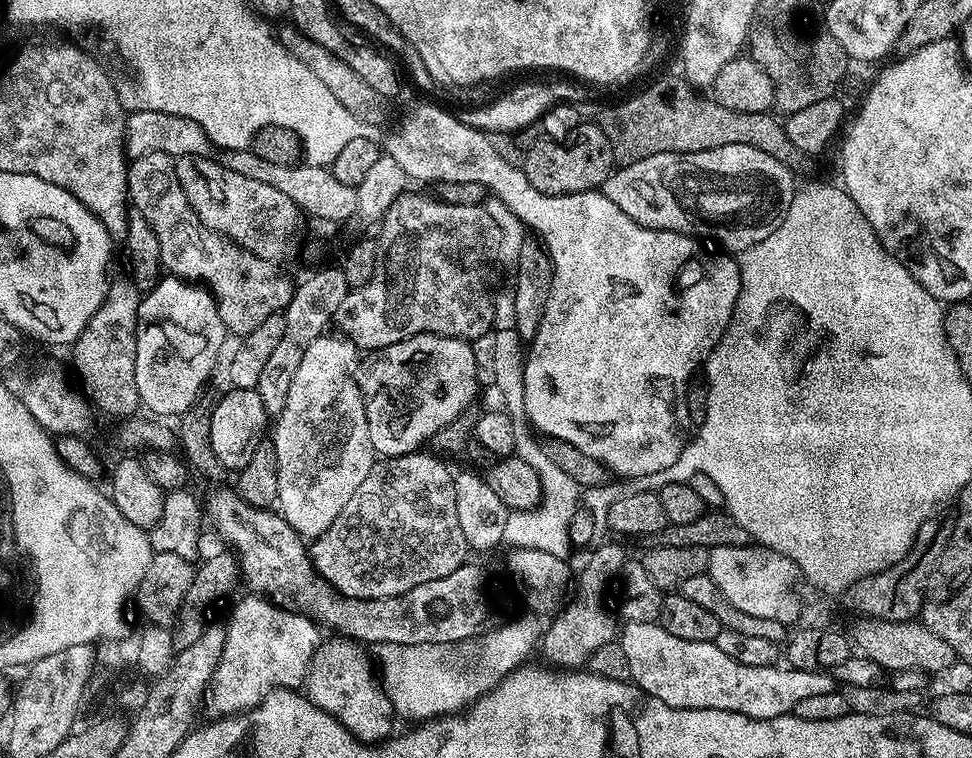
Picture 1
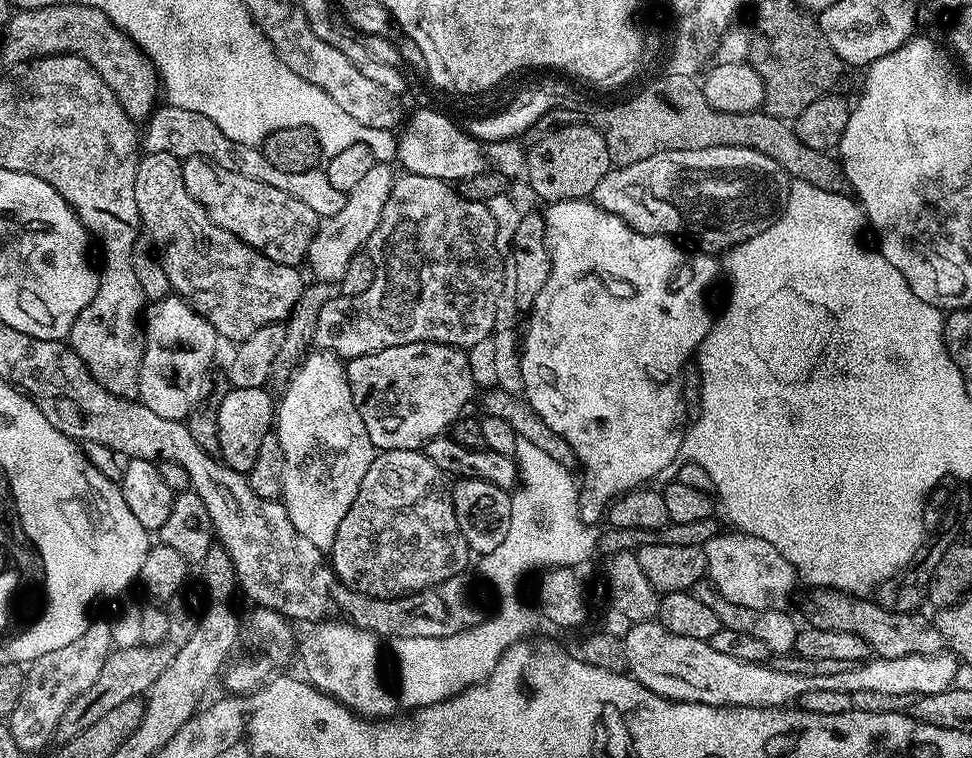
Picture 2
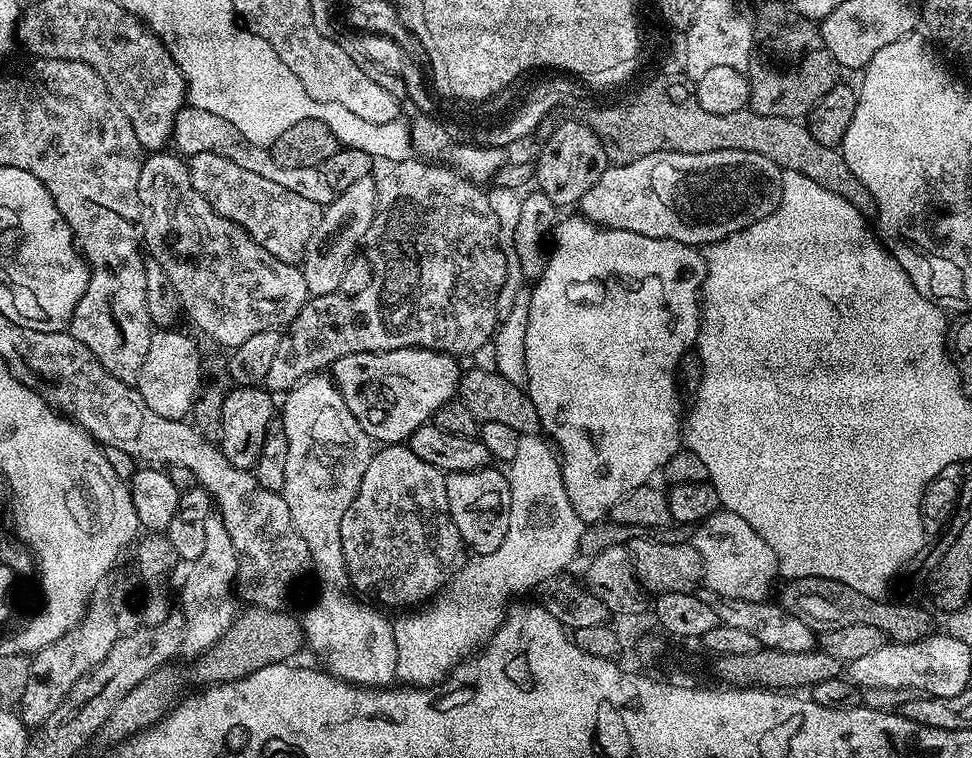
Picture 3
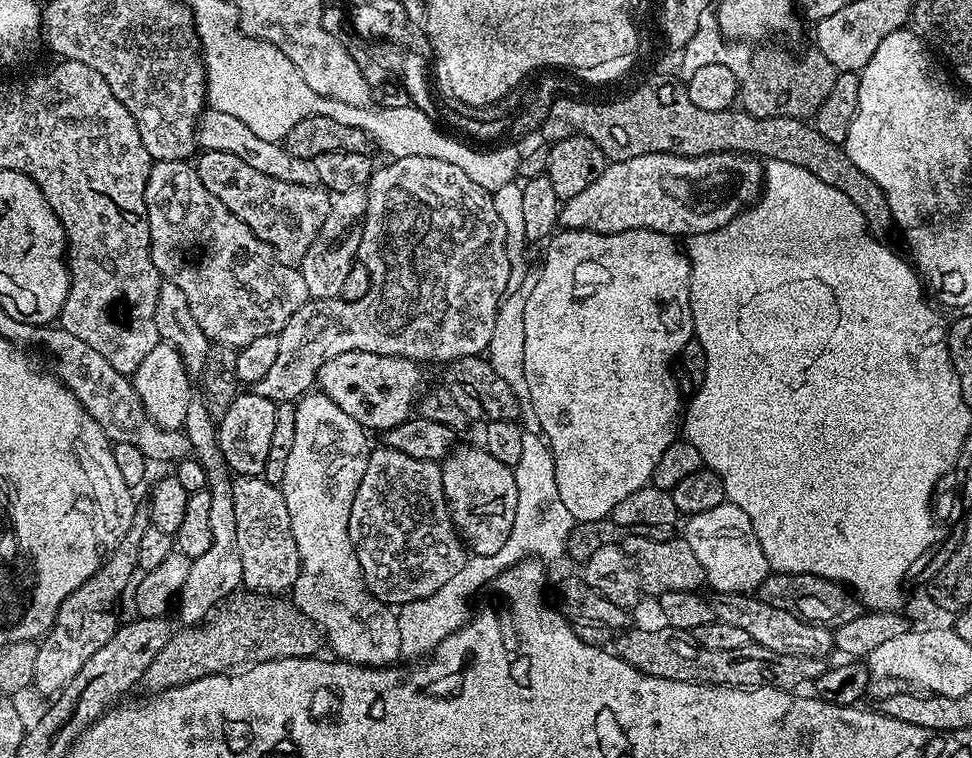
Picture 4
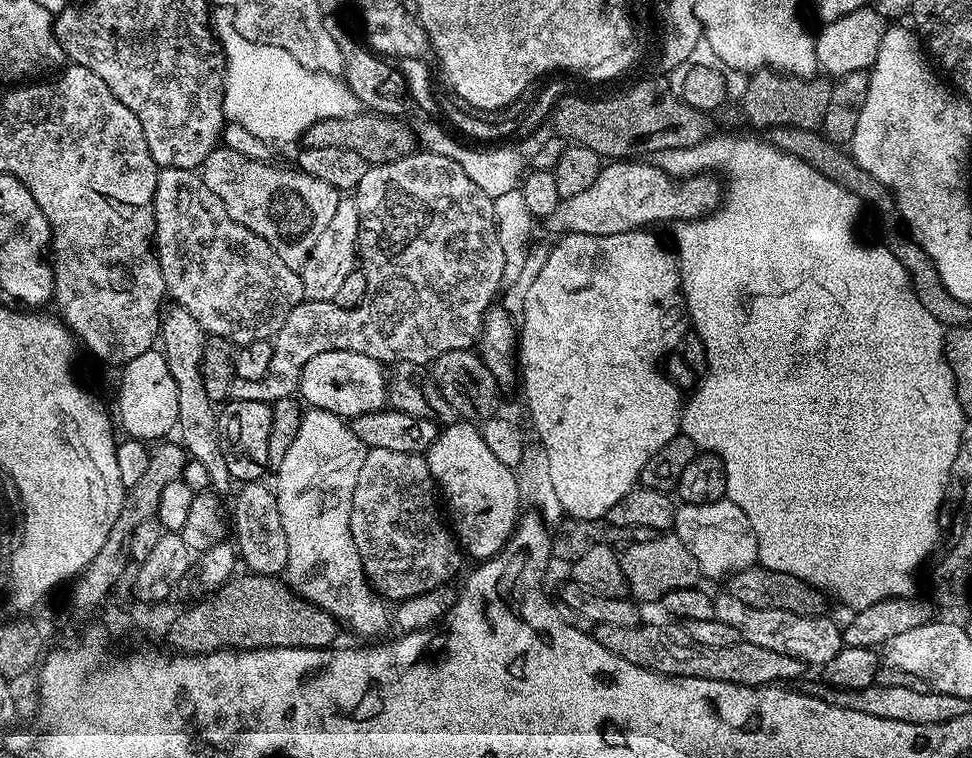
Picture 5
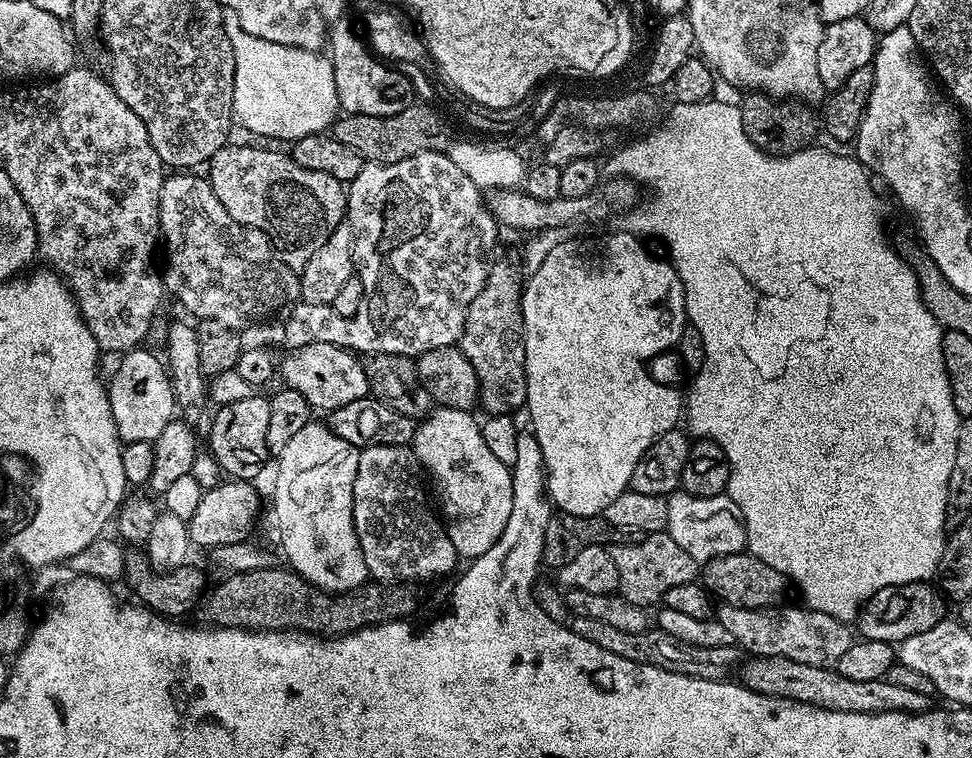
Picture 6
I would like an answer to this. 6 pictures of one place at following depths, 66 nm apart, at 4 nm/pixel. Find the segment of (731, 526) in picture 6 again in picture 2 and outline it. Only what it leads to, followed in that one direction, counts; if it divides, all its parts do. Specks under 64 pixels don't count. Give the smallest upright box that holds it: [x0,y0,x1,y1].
[703,530,798,610]

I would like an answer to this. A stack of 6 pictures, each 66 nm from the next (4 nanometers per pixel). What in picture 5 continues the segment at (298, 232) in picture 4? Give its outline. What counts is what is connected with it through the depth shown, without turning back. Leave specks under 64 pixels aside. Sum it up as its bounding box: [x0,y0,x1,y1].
[202,146,342,269]

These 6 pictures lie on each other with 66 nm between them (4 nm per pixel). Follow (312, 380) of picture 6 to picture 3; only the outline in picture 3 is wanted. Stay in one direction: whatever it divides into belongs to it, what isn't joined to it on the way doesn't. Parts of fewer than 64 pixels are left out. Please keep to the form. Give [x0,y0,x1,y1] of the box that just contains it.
[330,348,462,446]

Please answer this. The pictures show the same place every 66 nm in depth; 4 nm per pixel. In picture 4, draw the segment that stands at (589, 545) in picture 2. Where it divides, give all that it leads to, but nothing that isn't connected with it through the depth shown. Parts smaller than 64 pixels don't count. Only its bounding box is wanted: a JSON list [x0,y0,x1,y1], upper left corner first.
[396,432,574,658]

